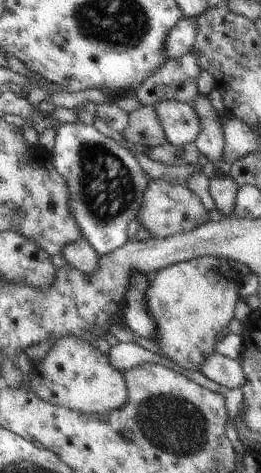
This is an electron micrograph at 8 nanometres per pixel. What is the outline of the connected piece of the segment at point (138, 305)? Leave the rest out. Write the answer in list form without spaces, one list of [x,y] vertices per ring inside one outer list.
[[[141,274],[130,279],[123,319],[131,331],[141,335],[143,339],[156,341],[158,331],[147,305],[147,290],[150,284],[147,277]]]

